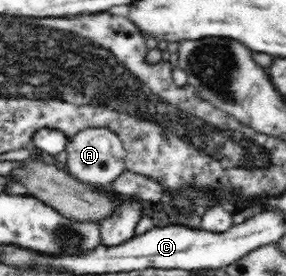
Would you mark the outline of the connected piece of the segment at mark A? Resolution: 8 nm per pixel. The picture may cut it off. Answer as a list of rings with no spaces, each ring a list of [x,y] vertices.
[[[88,128],[79,131],[68,140],[66,146],[67,169],[75,180],[81,184],[95,187],[97,191],[107,192],[111,183],[126,170],[127,152],[124,144],[117,134],[106,128]]]

